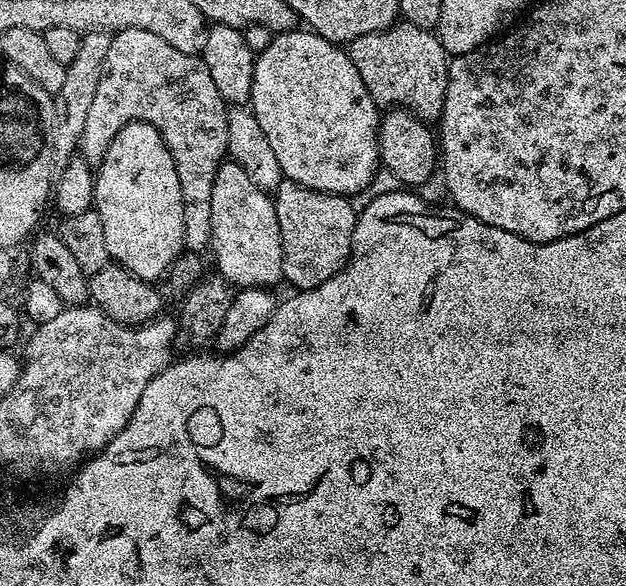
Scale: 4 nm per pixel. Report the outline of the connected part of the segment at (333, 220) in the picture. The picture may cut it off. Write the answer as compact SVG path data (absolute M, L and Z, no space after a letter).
M287 179L281 180L280 186L274 190L274 200L278 227L282 235L283 280L289 281L293 285L291 288L296 291L316 289L348 264L348 256L352 254L352 236L356 226L357 206L352 206L347 196L314 191Z

